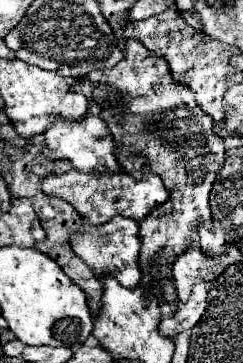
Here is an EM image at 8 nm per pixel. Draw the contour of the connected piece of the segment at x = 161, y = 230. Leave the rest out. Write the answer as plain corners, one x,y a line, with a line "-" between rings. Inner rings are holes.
127,40
121,64
115,64
111,70
87,72
71,86
71,90
89,100
89,114
101,116
109,124
107,128
117,148
115,156
123,170
141,176
141,166
147,162
151,170
161,176
169,192
169,200
153,208
141,222
139,264
143,268
145,288
151,290
149,280
155,280
153,286
159,286
161,296
169,304
175,304
177,294
169,276
169,266
175,256
185,252
193,242
193,232
197,230
199,220
211,228
209,192
225,162
223,138
213,132
215,122
201,110
193,92
169,76
167,62
137,40
-
149,264
159,266
155,268
155,274
149,272

